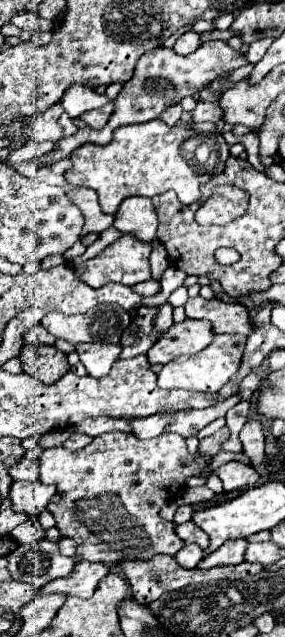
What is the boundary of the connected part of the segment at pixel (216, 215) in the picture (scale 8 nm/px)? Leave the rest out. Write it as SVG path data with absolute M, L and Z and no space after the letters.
M217 186L211 198L207 198L197 210L195 220L205 226L227 224L247 210L247 202L249 196L245 190L237 186Z

